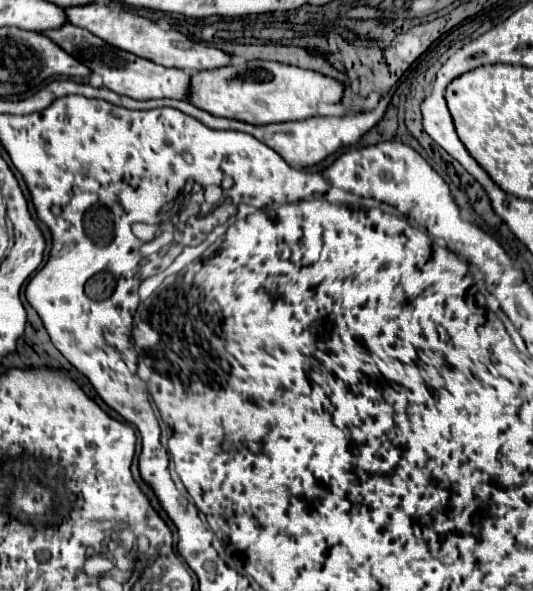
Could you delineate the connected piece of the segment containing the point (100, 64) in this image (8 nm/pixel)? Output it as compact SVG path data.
M63 25L61 29L49 29L49 33L43 33L49 39L53 39L61 49L65 49L69 55L77 57L81 63L89 65L89 69L103 77L103 85L119 95L127 95L131 99L157 99L157 97L171 97L187 101L191 93L191 75L181 69L169 69L163 65L157 65L145 57L139 57L129 51L119 51L105 43L103 39L95 37L93 33L75 27L75 25Z

